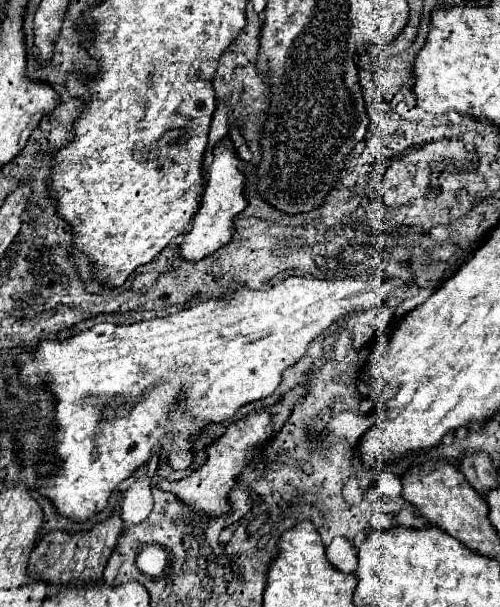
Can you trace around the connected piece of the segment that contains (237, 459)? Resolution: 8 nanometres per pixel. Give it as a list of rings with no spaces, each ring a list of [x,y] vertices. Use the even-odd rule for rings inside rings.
[[[297,388],[293,392],[289,392],[279,404],[275,406],[265,406],[261,410],[257,410],[257,414],[251,414],[247,418],[241,418],[237,422],[233,422],[227,432],[219,438],[219,442],[211,444],[207,448],[207,462],[195,470],[189,478],[183,478],[179,482],[167,482],[167,480],[161,480],[161,490],[169,490],[173,492],[179,500],[185,500],[185,504],[189,506],[195,506],[197,510],[205,512],[207,516],[223,516],[231,510],[229,506],[229,500],[227,500],[227,494],[229,490],[233,488],[233,482],[235,482],[235,476],[245,468],[245,464],[253,458],[259,456],[261,452],[261,446],[275,434],[279,432],[279,428],[287,422],[293,406],[303,400],[305,396],[305,388]]]

